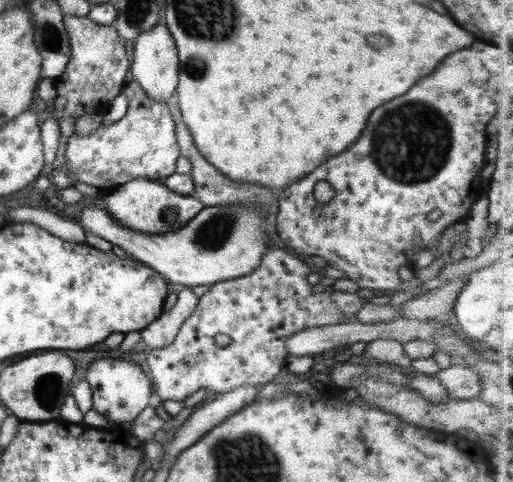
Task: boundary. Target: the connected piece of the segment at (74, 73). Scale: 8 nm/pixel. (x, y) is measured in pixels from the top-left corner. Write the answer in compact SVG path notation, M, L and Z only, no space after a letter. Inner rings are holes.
M63 16L63 24L70 39L70 58L65 71L56 77L57 95L50 104L49 115L59 121L62 117L83 117L89 113L102 112L126 86L127 60L124 40L115 27L101 26L89 17Z

